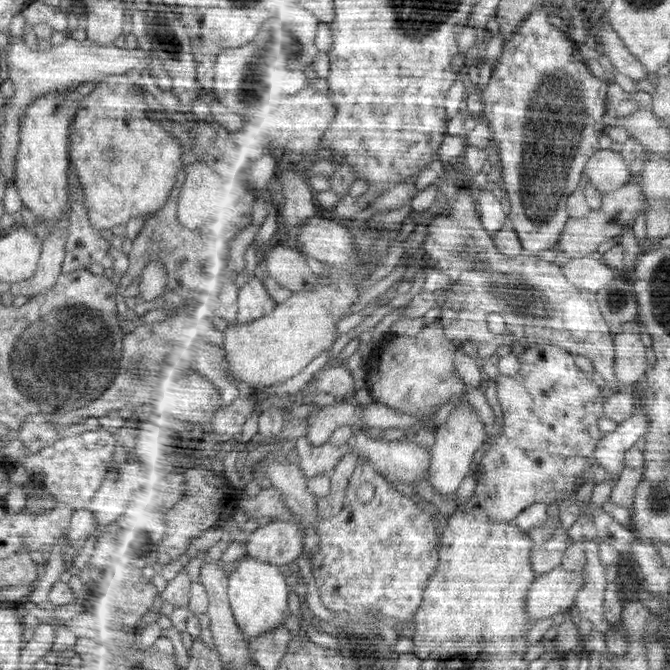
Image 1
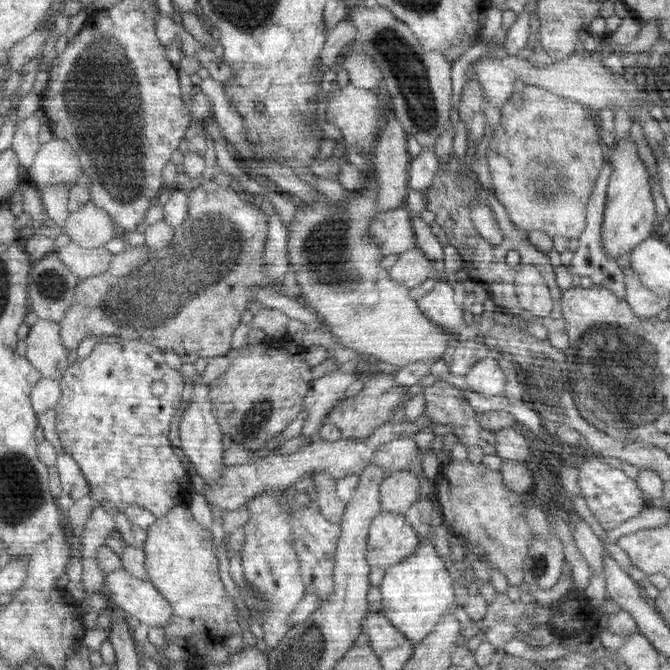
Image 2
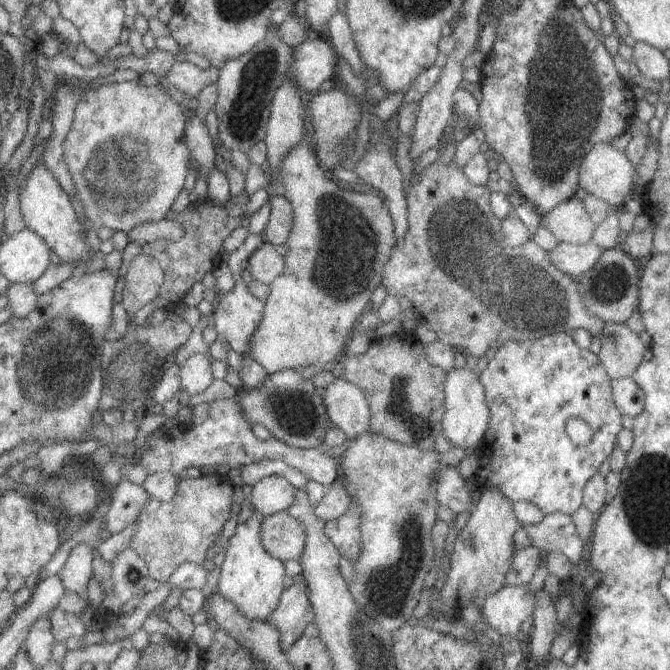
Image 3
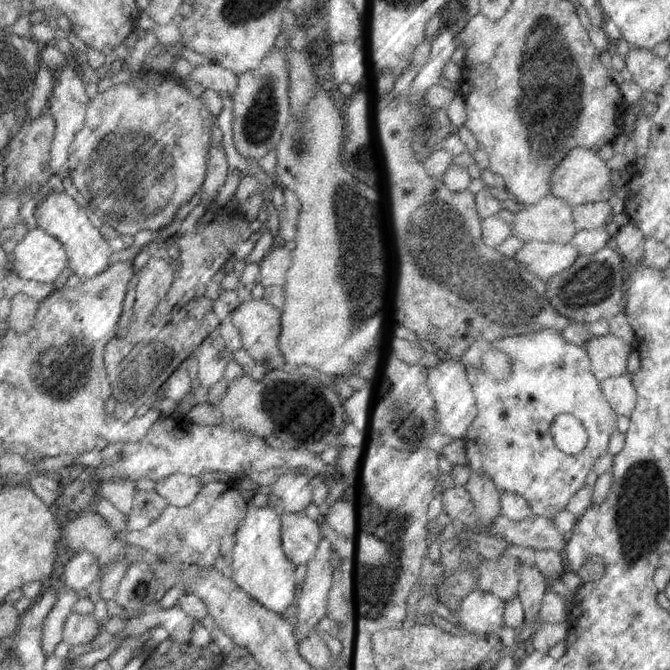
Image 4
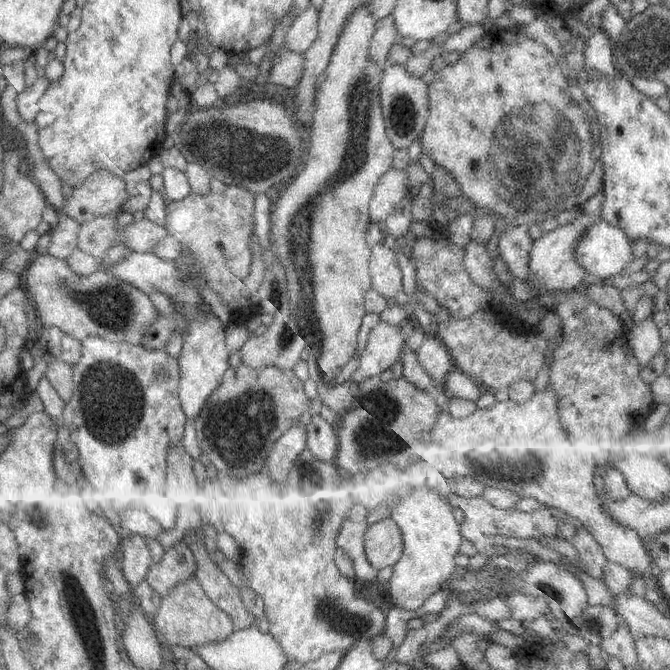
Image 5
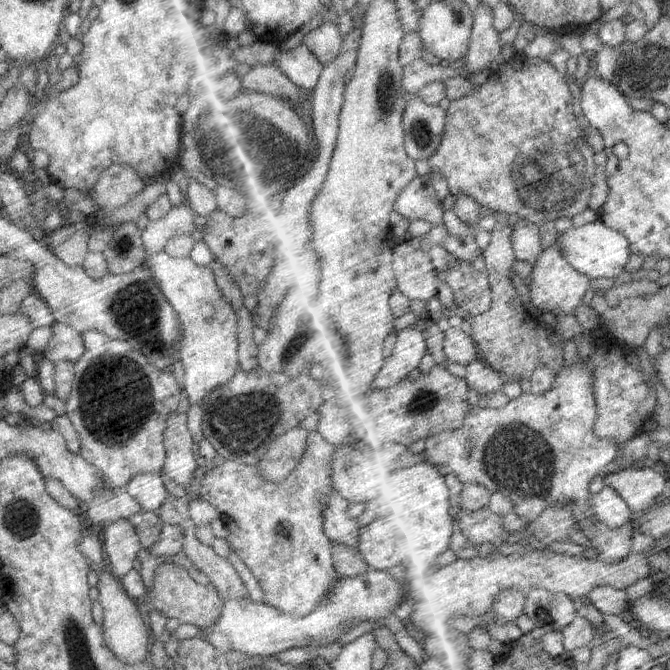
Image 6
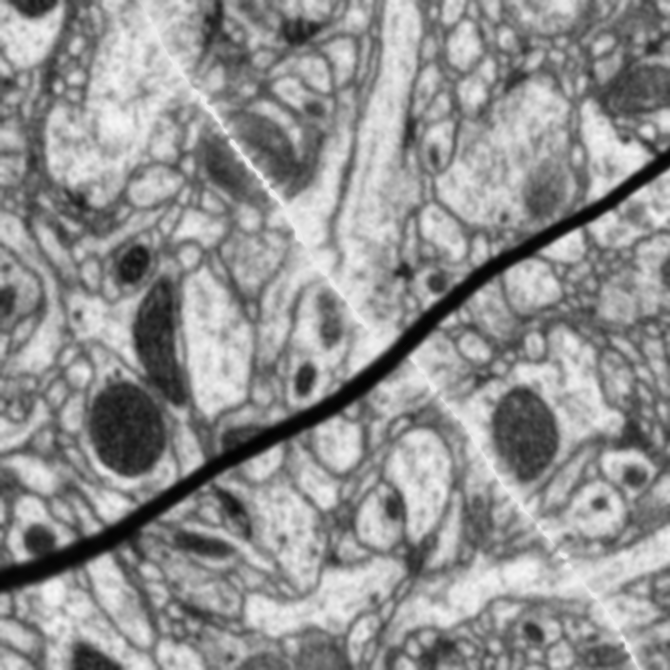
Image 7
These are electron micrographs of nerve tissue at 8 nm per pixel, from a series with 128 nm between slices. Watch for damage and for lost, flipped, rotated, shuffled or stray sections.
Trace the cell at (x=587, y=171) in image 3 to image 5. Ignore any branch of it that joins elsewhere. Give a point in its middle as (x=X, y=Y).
(x=103, y=194)

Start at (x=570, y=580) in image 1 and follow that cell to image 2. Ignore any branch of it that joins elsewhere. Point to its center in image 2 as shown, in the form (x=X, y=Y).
(x=130, y=596)

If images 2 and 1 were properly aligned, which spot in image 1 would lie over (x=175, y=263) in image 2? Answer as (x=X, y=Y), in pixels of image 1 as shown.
(x=497, y=268)

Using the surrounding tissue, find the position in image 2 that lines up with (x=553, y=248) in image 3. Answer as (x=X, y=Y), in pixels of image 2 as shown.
(x=118, y=252)

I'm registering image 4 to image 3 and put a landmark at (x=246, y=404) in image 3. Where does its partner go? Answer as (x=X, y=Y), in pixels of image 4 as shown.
(x=257, y=404)

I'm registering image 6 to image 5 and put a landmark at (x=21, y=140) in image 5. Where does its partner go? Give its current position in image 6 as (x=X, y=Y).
(x=13, y=135)

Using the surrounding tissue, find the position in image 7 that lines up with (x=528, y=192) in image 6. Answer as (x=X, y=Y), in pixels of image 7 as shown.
(x=525, y=212)

